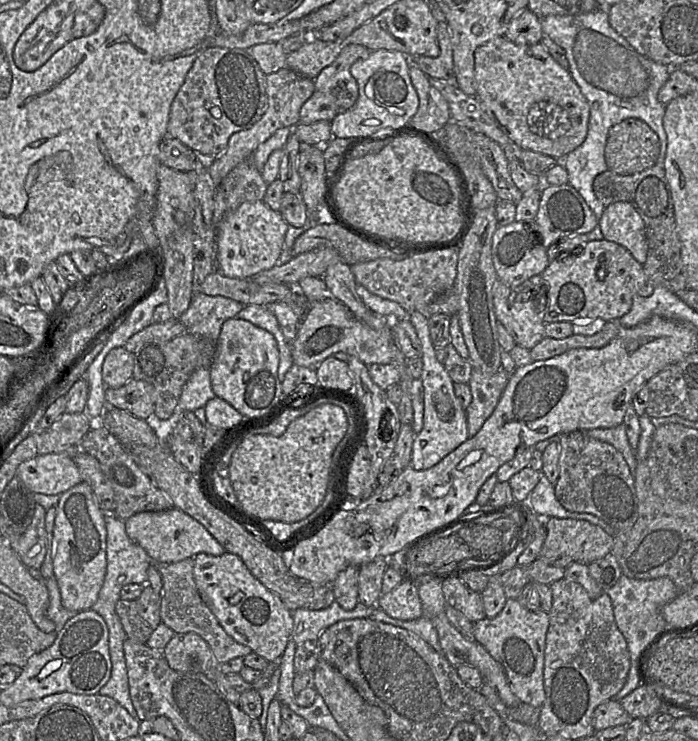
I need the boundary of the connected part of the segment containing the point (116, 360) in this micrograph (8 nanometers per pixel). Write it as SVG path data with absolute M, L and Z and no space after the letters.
M124 347L112 349L102 365L102 380L107 388L121 388L132 379L134 354Z

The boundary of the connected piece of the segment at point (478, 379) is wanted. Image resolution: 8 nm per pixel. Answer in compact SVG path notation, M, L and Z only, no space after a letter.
M473 369L469 381L472 401L466 409L467 428L469 438L475 436L485 421L493 413L510 375L500 369L496 373L486 373L481 369Z

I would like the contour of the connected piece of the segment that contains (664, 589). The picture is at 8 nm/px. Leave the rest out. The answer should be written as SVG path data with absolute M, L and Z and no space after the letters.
M622 574L614 586L607 592L611 599L615 621L623 634L630 653L631 666L623 688L612 698L620 701L635 690L642 682L647 682L643 674L643 660L658 637L670 626L667 626L662 615L663 607L678 596L678 590L668 577L651 580L631 579Z

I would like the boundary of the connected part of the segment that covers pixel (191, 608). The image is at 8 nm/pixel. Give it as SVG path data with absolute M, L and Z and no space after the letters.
M187 558L171 564L157 564L162 579L160 593L161 623L169 627L175 634L195 633L210 647L215 664L227 662L235 658L244 658L252 651L249 647L237 643L222 628L217 618L201 599L193 575L193 559Z

